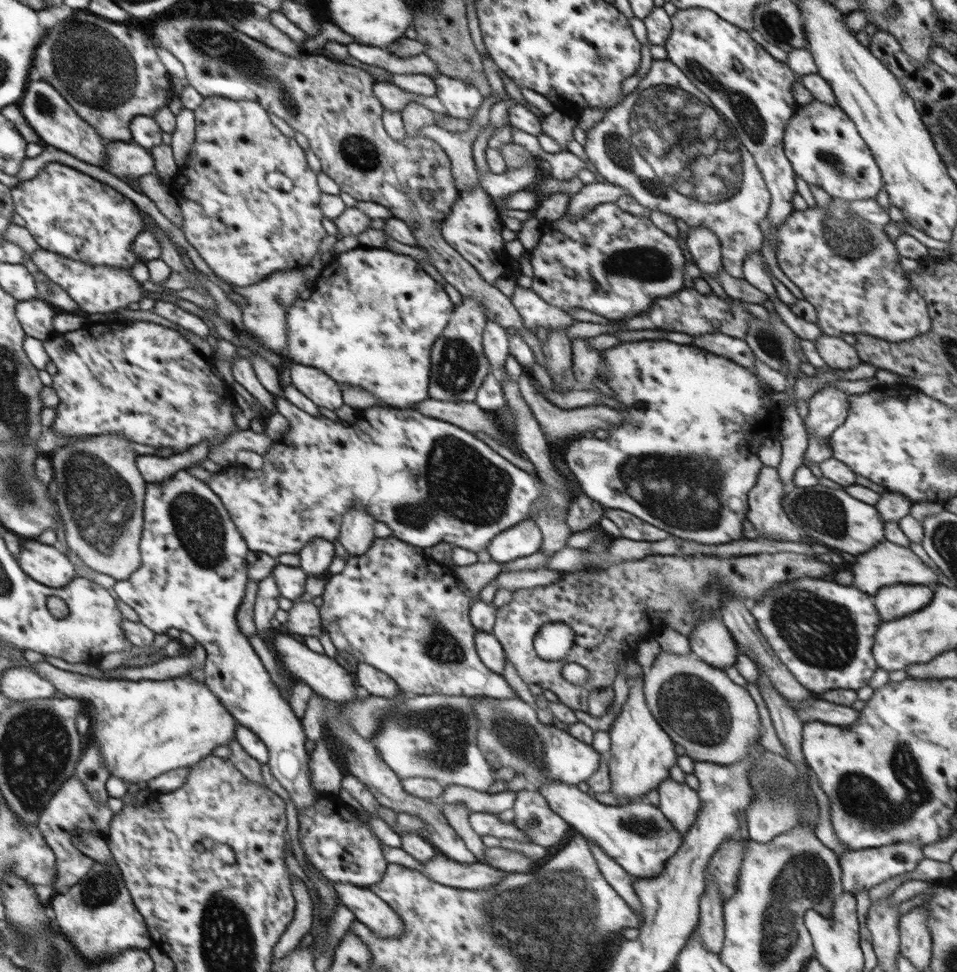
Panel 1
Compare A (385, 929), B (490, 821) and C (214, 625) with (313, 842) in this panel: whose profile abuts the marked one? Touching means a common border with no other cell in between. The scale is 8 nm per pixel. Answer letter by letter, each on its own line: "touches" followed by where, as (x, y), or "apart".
A: touches (351, 883)
B: apart
C: touches (306, 808)

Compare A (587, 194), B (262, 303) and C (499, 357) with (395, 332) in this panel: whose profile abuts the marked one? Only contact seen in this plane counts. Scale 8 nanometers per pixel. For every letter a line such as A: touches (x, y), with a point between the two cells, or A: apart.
A: apart
B: touches (286, 328)
C: apart

